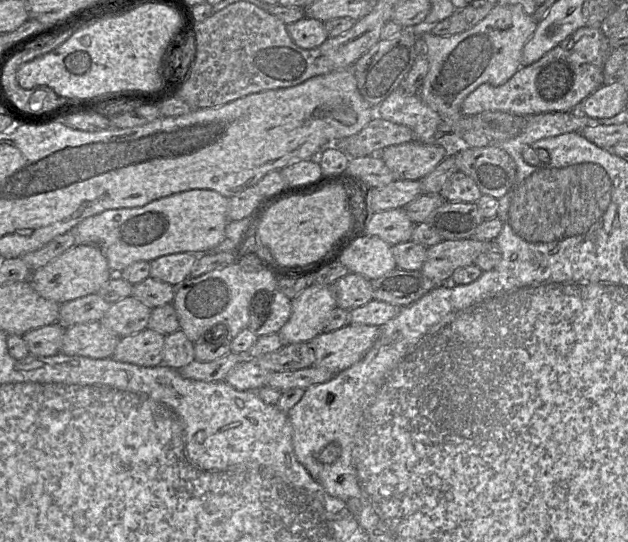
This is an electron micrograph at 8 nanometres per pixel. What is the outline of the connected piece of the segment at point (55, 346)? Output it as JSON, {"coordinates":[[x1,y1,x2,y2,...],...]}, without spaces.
{"coordinates":[[58,322,28,331,22,337,30,354,52,356,60,352,65,328]]}

